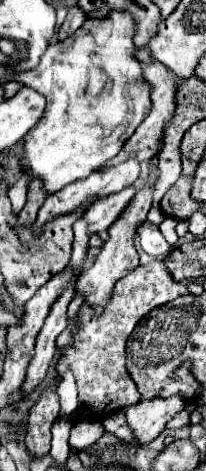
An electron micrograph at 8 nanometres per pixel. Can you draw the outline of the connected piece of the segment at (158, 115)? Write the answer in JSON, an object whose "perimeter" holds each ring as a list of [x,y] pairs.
{"perimeter":[[[162,63],[144,65],[144,73],[146,73],[146,81],[152,81],[152,87],[154,87],[152,89],[152,111],[138,125],[138,129],[134,131],[134,135],[124,143],[124,149],[118,153],[118,157],[112,159],[112,161],[108,161],[106,165],[116,165],[116,161],[124,161],[124,157],[140,157],[140,161],[152,159],[164,147],[164,129],[172,121],[172,117],[176,113],[176,91],[178,91],[178,85],[182,81],[186,81],[186,79],[180,77],[180,75],[176,75],[176,73],[172,73],[172,69],[168,69]]]}

